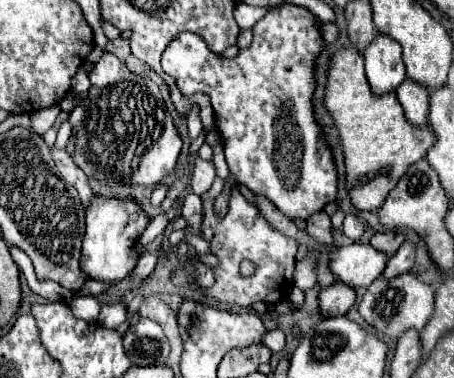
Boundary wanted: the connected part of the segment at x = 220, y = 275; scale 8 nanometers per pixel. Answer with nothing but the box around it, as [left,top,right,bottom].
[203,178,297,306]

